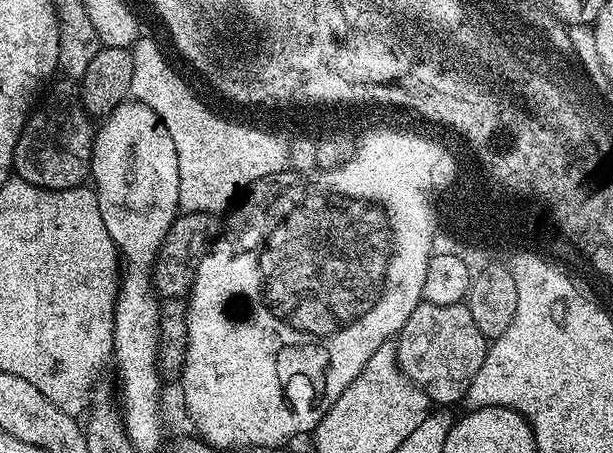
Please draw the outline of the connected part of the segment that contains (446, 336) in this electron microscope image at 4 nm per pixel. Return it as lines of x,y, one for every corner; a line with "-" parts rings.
427,300
411,311
407,323
395,338
397,347
397,361
401,369
416,383
420,389
428,395
430,402
441,407
453,407
457,400
464,398
471,387
471,379
479,375
479,371
485,368
485,355
487,352
487,338
475,319
471,315
468,304
459,305
432,305

